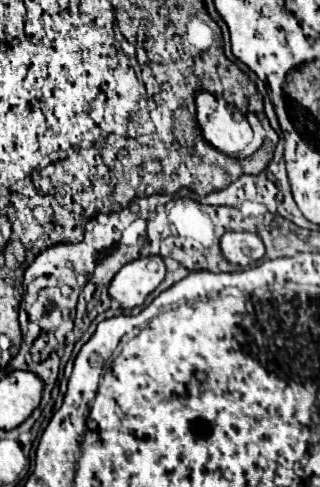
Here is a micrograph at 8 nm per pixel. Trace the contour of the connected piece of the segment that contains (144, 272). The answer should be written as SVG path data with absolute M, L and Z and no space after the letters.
M146 256L142 260L132 260L122 266L122 270L110 282L110 296L124 308L140 306L150 292L164 280L166 266L160 256Z

